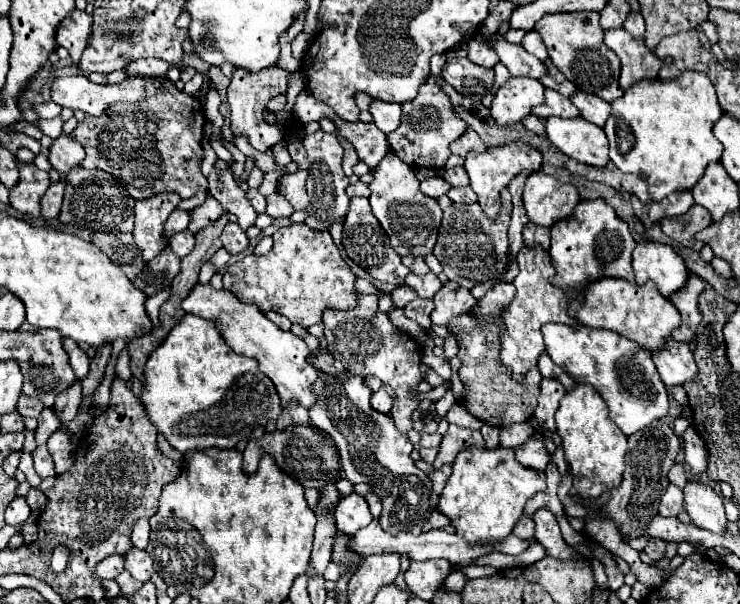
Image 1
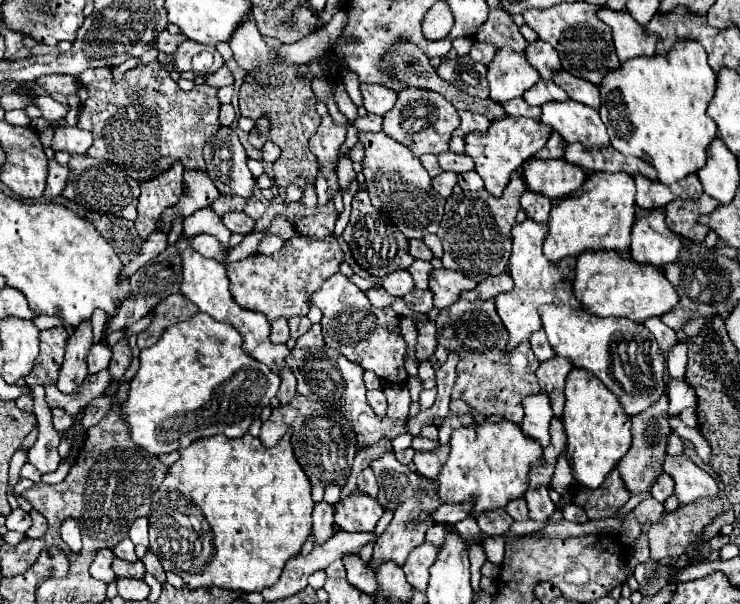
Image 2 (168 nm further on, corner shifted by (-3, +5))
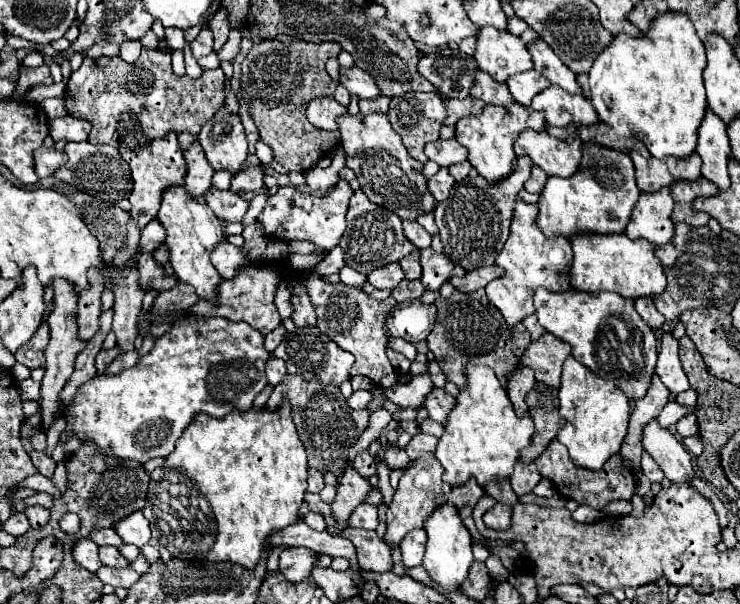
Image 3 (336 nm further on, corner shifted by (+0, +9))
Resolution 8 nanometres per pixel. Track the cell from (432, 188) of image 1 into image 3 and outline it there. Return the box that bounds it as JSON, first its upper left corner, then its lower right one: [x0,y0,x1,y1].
[429,168,455,202]

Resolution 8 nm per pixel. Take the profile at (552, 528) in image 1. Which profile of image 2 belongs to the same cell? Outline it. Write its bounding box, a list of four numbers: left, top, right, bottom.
[524,486,556,522]

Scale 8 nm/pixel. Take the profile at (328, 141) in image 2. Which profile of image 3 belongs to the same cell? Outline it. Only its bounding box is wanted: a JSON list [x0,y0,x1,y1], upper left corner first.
[307,96,347,130]

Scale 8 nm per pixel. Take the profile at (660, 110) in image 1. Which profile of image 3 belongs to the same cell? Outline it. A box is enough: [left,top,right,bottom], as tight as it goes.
[589,12,707,158]

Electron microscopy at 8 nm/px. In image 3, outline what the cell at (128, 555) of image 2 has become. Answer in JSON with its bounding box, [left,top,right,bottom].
[91,528,125,548]

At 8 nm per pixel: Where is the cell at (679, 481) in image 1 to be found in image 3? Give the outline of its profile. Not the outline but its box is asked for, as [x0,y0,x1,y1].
[659,400,689,428]

